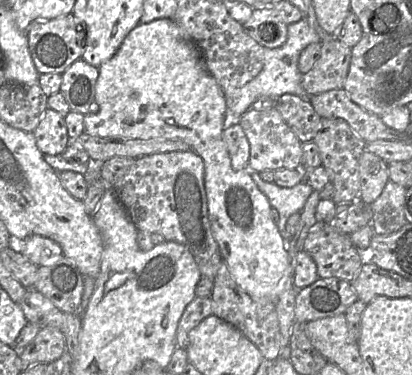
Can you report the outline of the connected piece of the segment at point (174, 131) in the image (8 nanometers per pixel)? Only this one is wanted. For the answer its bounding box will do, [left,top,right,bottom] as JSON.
[84,18,290,302]

